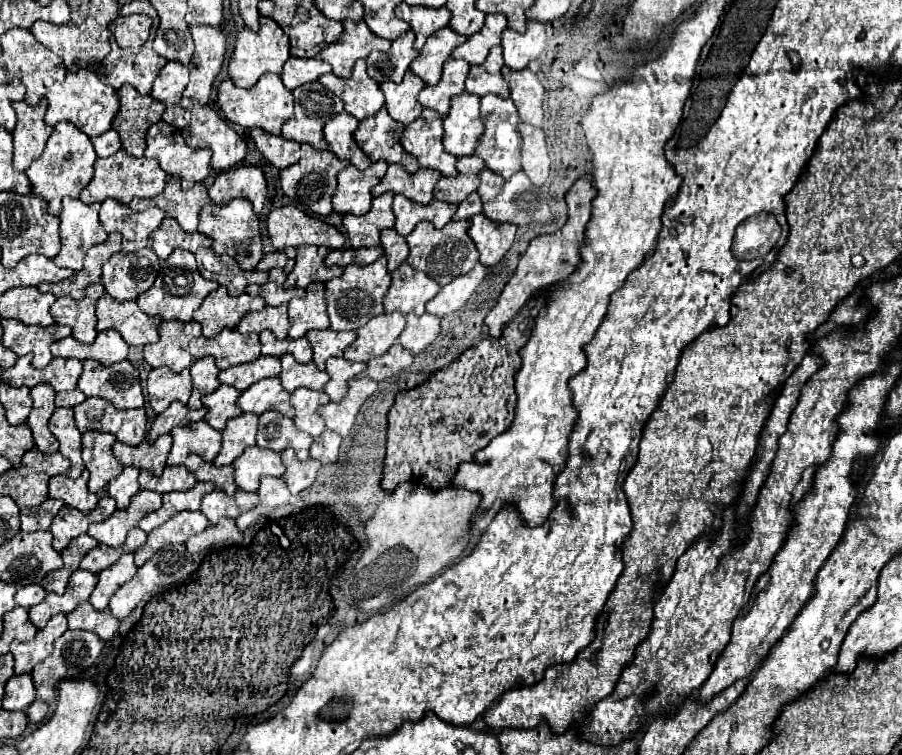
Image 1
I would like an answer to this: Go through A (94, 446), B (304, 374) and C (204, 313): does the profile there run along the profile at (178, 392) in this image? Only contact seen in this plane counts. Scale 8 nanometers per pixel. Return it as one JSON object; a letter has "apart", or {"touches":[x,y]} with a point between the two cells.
{"A":"apart","B":"apart","C":"apart"}

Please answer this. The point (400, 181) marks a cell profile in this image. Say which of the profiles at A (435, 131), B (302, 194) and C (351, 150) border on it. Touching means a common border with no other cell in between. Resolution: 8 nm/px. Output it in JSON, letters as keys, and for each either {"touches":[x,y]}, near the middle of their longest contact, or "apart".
{"A":{"touches":[432,168]},"B":"apart","C":"apart"}

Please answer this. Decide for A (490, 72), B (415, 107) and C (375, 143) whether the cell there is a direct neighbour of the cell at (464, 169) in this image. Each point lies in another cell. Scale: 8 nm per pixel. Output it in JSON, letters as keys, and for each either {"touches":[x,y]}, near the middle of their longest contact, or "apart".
{"A":"apart","B":"apart","C":"apart"}

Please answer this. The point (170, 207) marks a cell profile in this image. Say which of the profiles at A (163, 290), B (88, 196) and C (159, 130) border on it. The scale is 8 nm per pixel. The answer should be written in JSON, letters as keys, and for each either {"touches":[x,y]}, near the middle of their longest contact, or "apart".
{"A":"apart","B":{"touches":[162,189]},"C":{"touches":[181,183]}}

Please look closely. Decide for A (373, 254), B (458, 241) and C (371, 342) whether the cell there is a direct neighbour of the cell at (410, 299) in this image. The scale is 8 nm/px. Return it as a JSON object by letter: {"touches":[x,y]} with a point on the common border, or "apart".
{"A":"apart","B":{"touches":[423,272]},"C":{"touches":[395,311]}}

